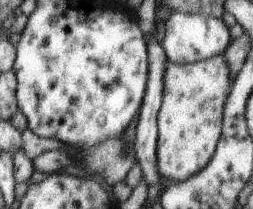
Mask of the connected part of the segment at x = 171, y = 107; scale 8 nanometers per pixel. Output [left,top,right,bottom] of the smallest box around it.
[156,54,232,183]

